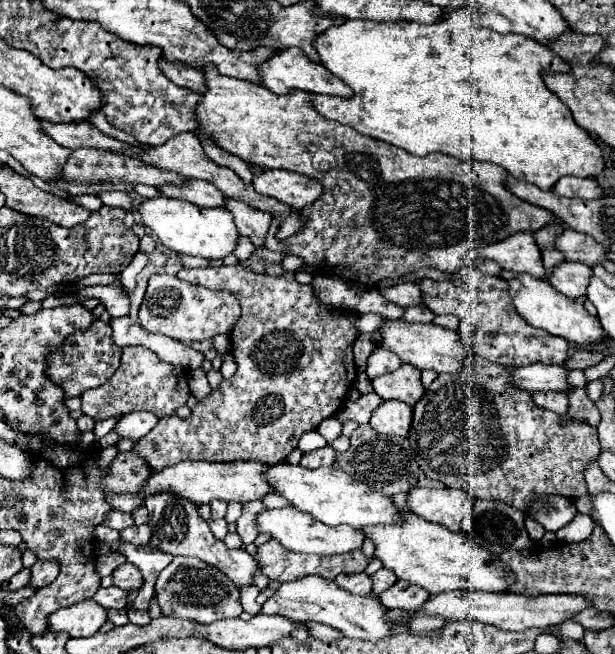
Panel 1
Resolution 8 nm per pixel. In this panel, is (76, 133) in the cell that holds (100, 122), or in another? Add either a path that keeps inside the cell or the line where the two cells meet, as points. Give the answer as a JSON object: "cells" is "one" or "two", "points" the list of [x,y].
{"cells":"two","points":[[88,121],[103,134],[115,138],[119,142],[125,142],[130,147],[139,149]]}

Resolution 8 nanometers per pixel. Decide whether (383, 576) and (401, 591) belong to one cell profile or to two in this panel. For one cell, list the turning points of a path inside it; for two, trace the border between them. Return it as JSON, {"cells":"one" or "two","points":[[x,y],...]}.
{"cells":"two","points":[[378,595],[380,595],[382,592],[385,592],[388,588],[390,588],[390,586],[393,586],[399,579]]}

